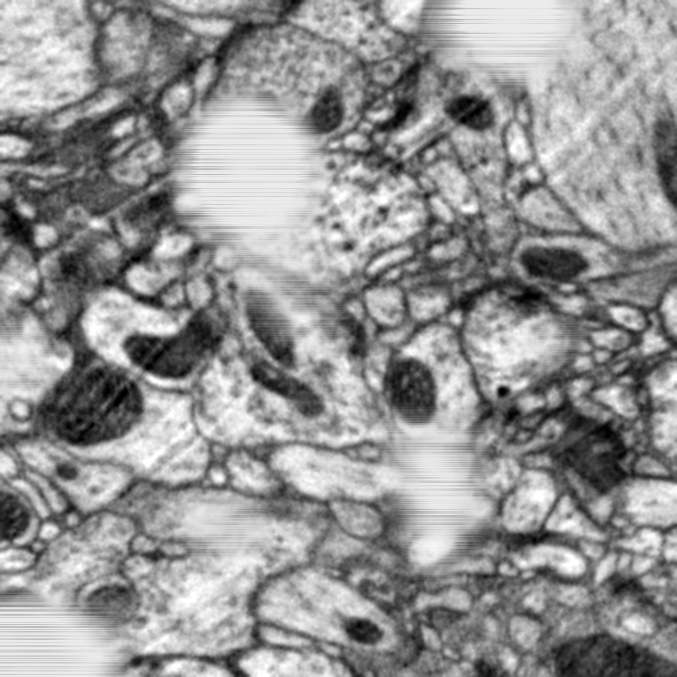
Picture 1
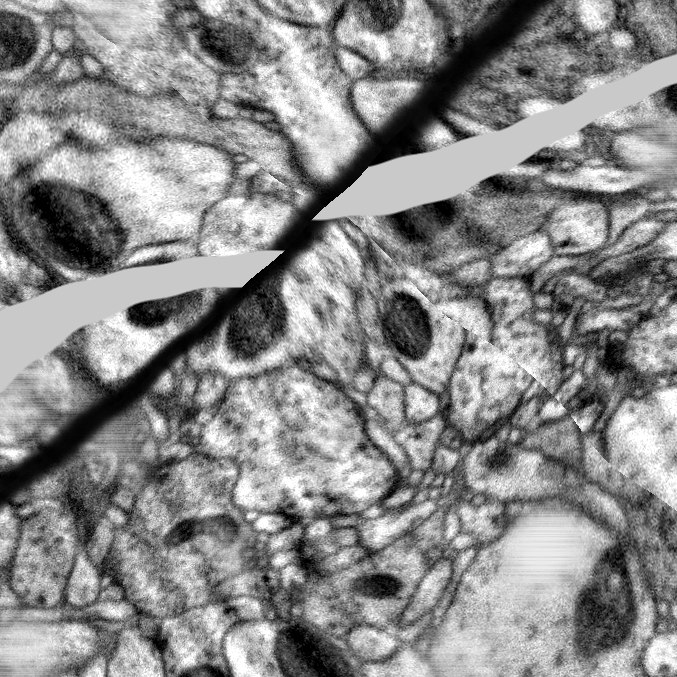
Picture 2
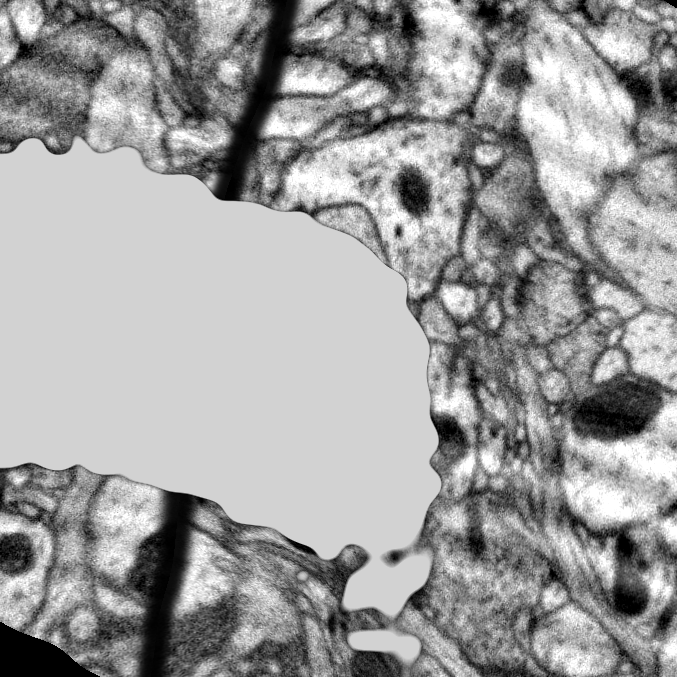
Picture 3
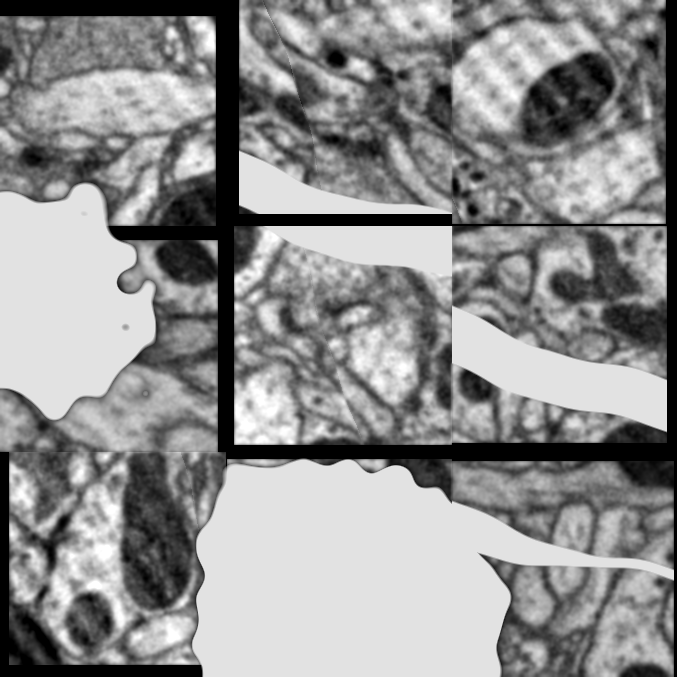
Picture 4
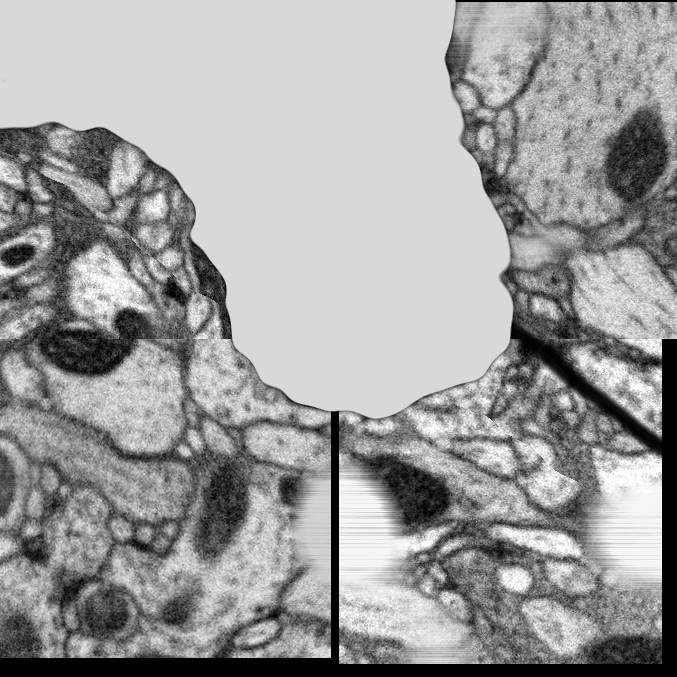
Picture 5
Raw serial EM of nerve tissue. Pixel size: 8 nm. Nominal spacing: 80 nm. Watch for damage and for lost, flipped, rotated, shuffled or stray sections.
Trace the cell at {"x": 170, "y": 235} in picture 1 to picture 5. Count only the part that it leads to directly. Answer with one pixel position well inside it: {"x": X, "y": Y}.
{"x": 154, "y": 238}

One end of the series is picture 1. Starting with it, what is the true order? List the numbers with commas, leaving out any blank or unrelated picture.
1, 2, 5, 3, 4

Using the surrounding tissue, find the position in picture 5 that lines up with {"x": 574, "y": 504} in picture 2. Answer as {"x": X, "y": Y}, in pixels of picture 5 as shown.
{"x": 578, "y": 240}

